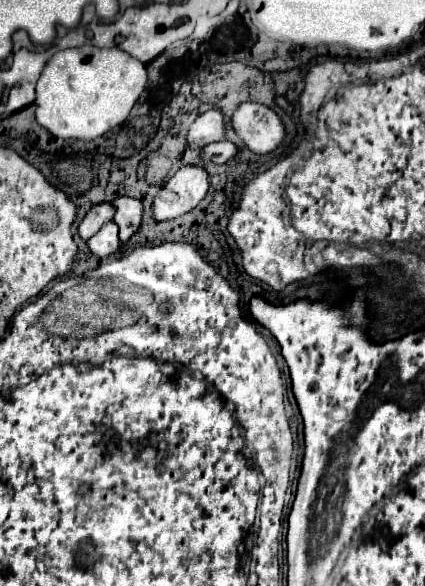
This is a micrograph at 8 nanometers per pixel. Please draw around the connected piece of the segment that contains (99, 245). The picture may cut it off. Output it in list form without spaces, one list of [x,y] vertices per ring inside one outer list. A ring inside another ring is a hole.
[[[106,222],[92,238],[86,240],[88,248],[92,254],[98,258],[106,258],[114,254],[120,248],[120,238],[118,238],[118,226],[114,222]]]

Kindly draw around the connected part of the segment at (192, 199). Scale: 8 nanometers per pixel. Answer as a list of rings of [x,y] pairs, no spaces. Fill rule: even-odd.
[[[182,166],[152,200],[152,218],[156,222],[178,218],[190,212],[208,192],[208,172],[200,166]]]

